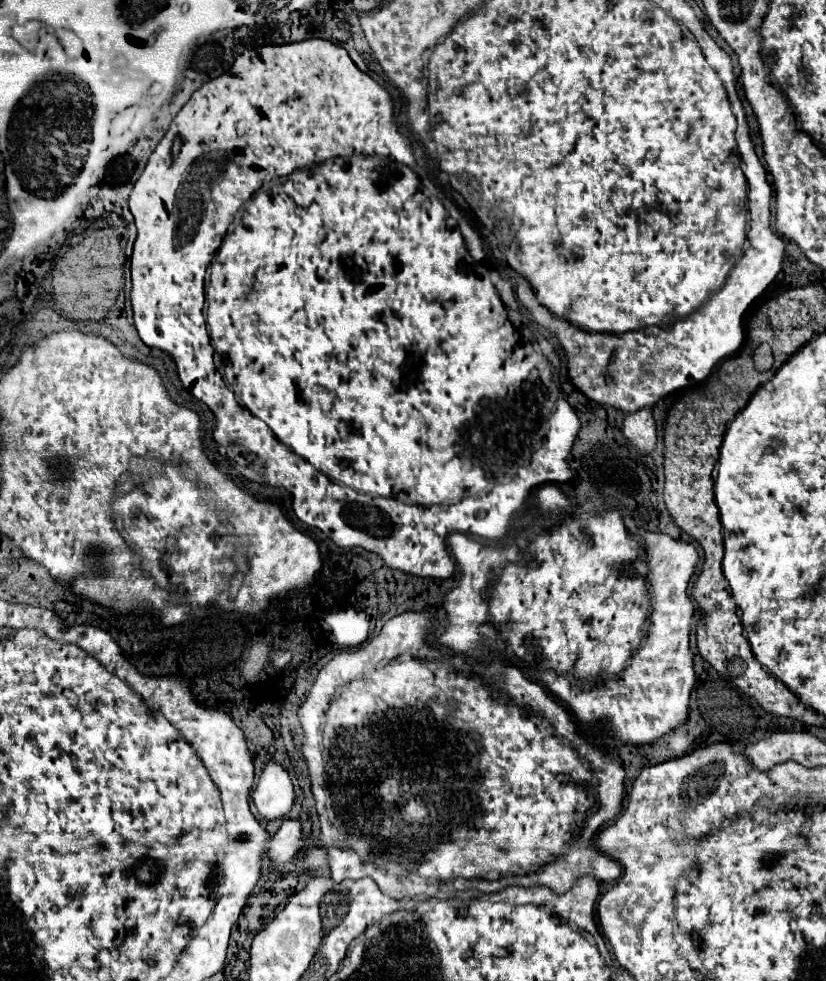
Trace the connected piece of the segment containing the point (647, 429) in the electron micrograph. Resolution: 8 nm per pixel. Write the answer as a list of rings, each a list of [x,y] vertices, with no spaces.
[[[640,409],[636,413],[626,415],[622,433],[638,449],[638,453],[642,455],[650,453],[656,445],[656,423],[654,423],[652,411]]]

